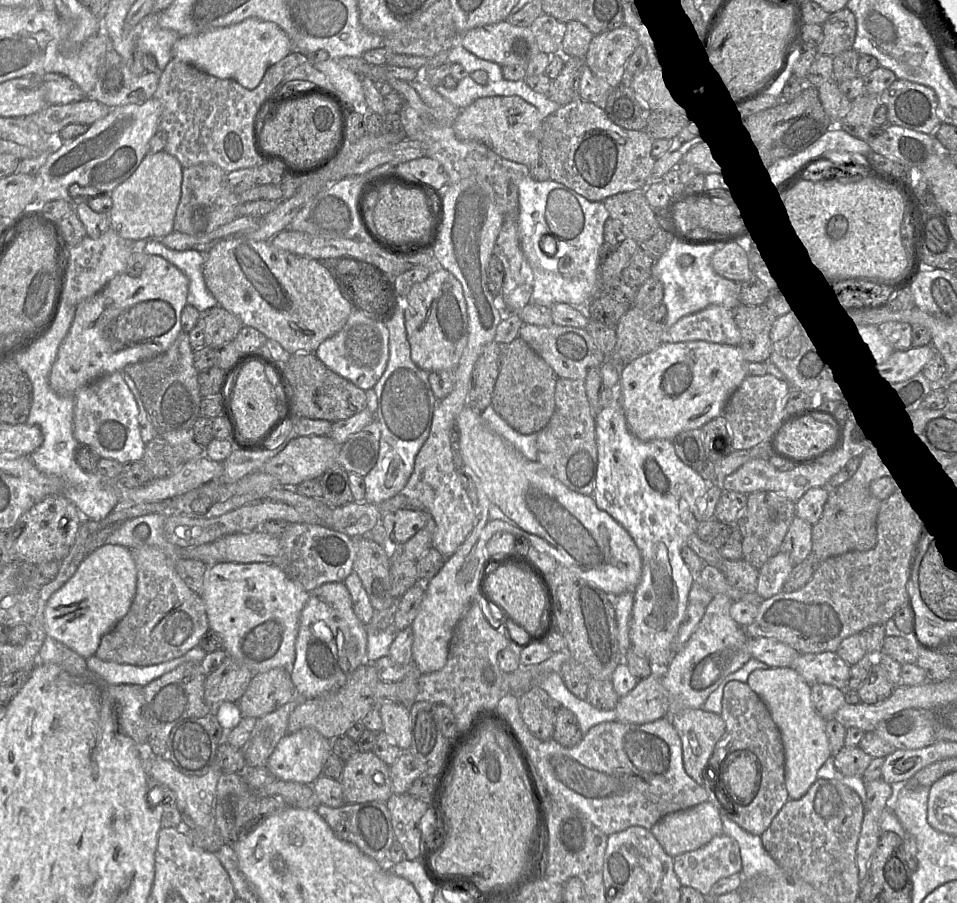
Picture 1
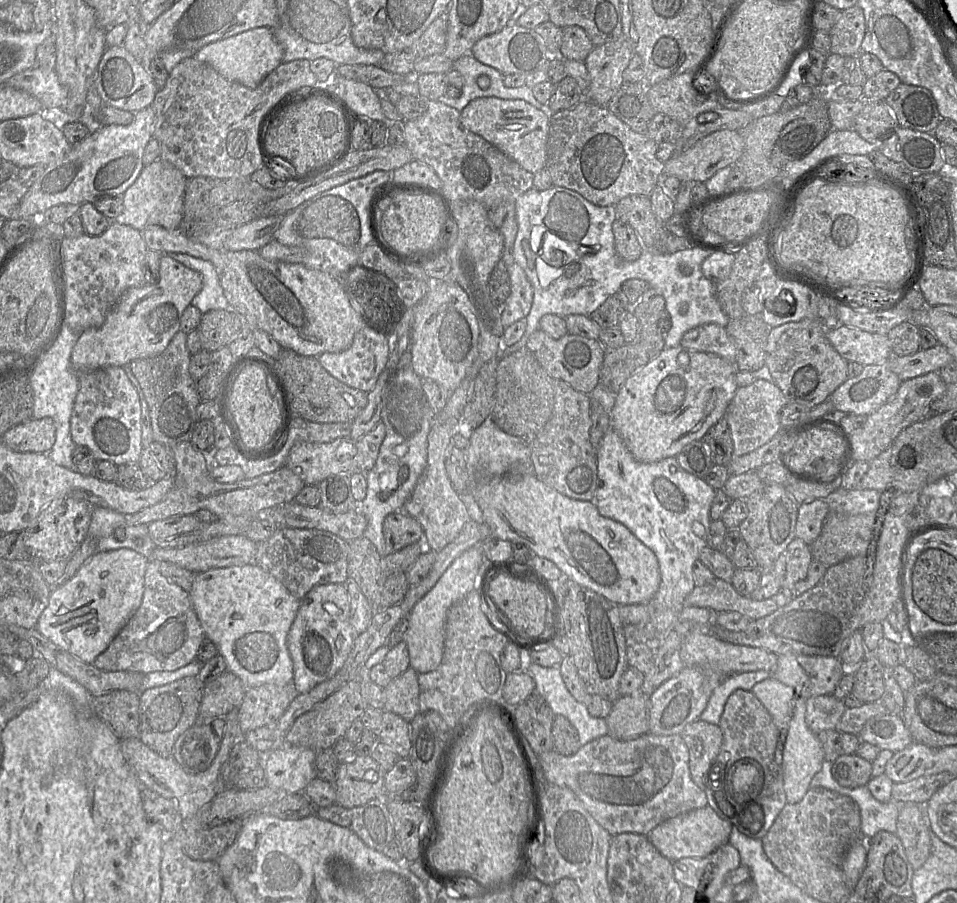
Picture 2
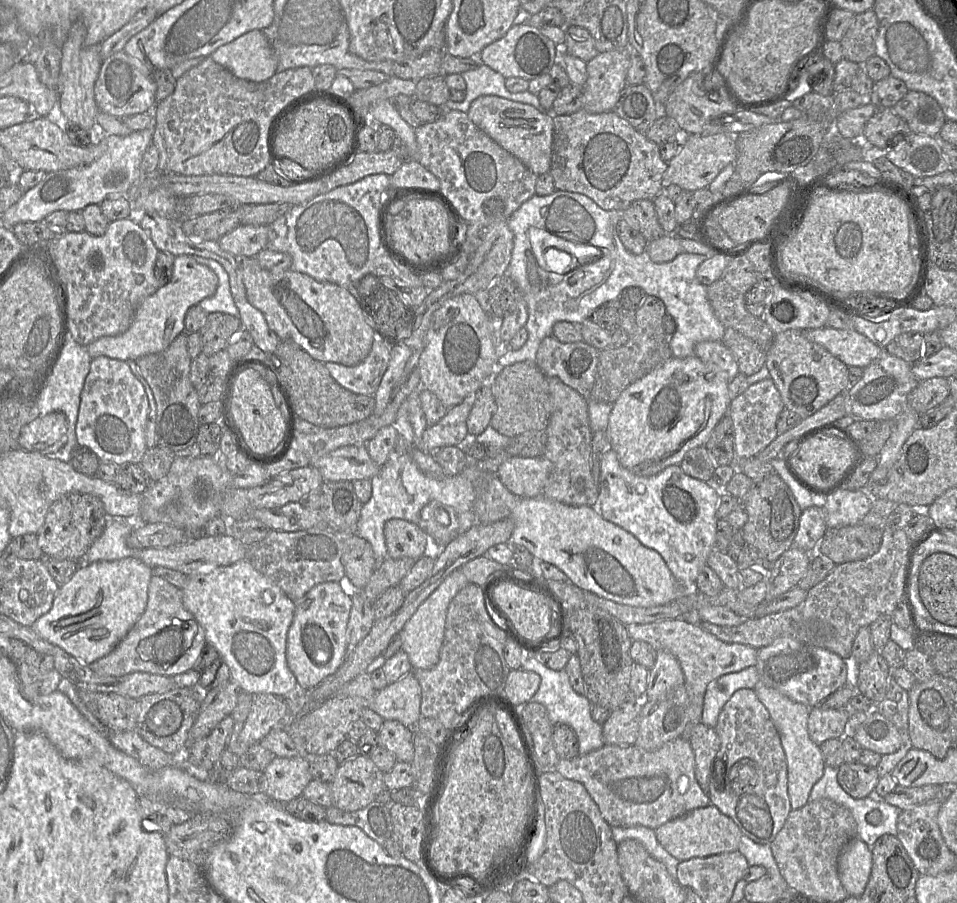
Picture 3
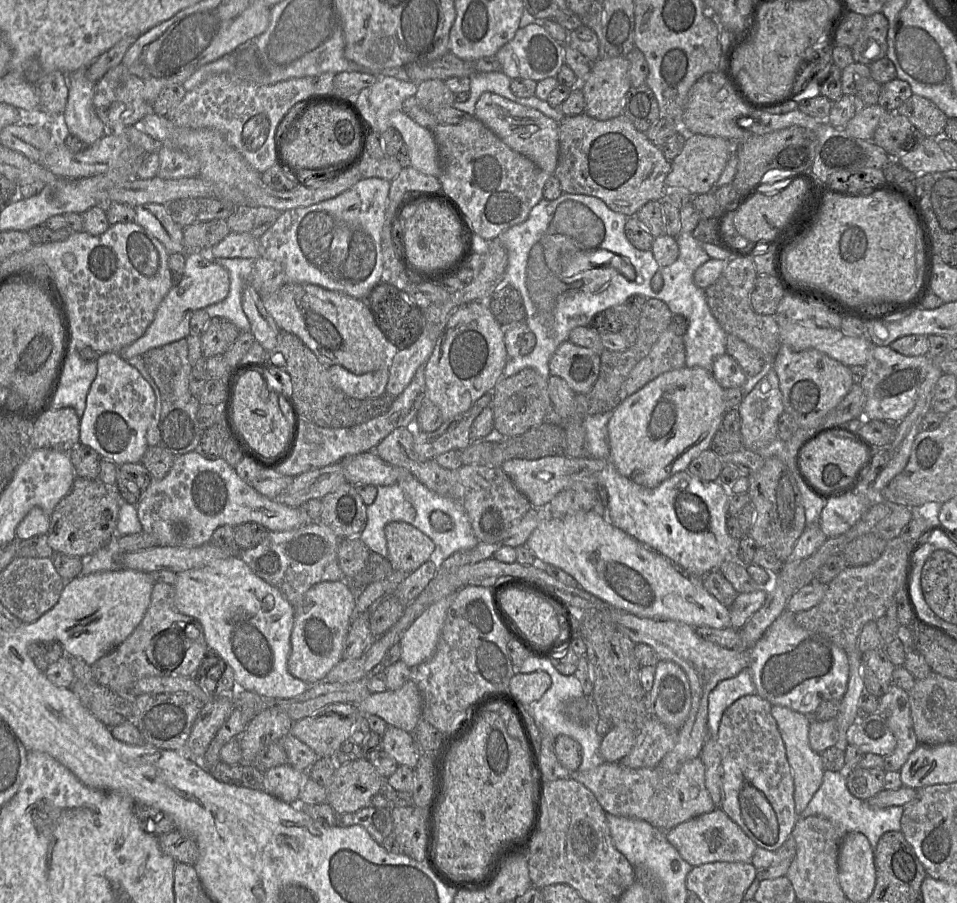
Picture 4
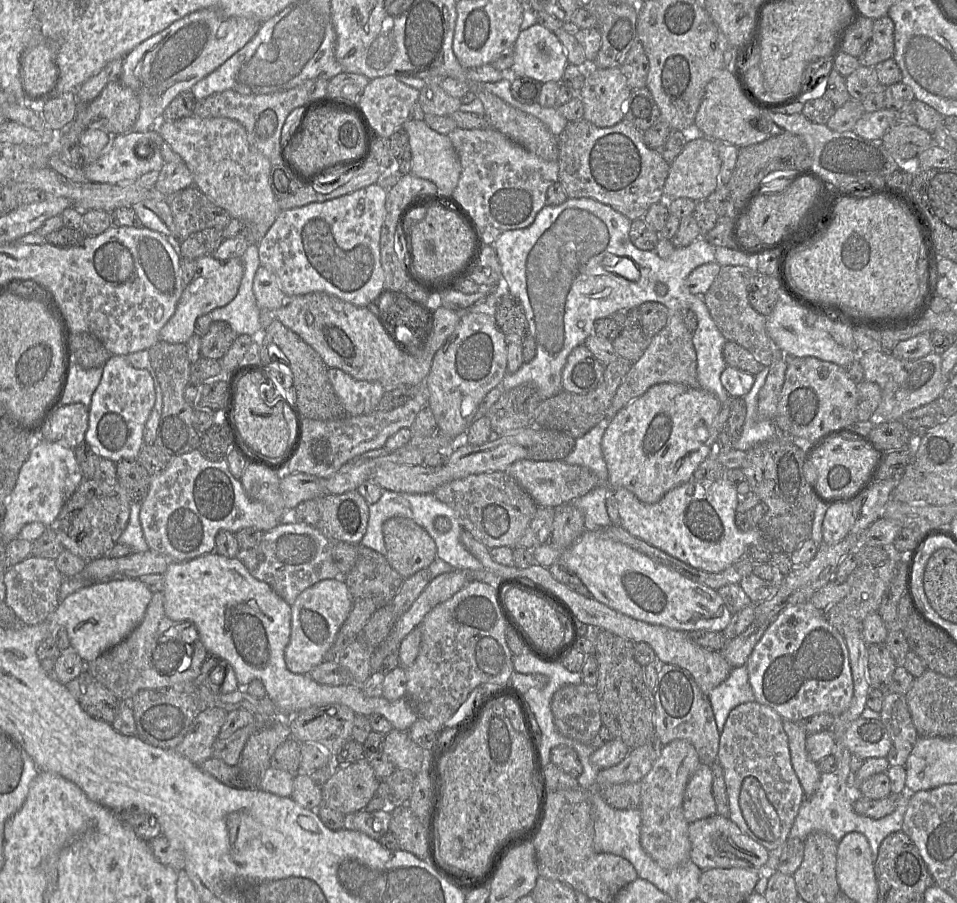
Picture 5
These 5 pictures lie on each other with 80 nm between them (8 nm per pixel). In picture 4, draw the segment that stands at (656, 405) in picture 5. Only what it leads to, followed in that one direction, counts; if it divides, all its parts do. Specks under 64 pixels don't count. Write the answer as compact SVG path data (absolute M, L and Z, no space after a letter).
M687 366L665 372L620 401L608 422L610 461L624 477L642 487L653 489L674 474L686 471L690 462L704 450L710 449L712 439L726 413L725 389L712 372Z

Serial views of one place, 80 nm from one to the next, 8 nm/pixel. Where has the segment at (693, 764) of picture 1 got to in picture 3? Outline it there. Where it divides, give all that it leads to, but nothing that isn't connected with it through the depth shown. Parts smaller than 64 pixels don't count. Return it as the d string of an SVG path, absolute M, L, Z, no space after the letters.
M702 722L696 724L690 729L689 743L694 752L696 780L709 797L712 765L720 750L716 729Z

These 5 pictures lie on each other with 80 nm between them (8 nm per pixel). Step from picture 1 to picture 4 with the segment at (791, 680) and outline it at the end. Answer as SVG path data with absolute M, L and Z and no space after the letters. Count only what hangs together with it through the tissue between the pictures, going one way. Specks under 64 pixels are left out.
M772 705L771 714L776 721L785 745L786 757L794 782L795 812L799 815L807 807L813 795L821 786L825 769L822 765L821 755L813 751L809 744L810 717L779 705Z

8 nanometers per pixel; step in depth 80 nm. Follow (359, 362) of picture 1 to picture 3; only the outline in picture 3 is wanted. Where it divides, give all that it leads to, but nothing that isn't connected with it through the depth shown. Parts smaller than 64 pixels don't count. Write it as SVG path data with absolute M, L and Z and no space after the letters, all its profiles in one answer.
M378 336L368 356L355 366L327 362L330 375L344 388L362 395L374 395L391 358L391 347Z

